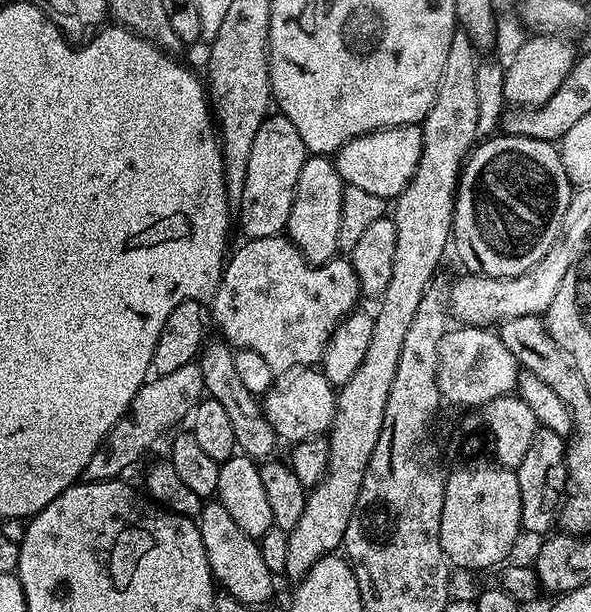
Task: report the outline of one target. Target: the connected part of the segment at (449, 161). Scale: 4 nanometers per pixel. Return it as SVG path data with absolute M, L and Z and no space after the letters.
M456 30L449 45L449 57L445 57L445 69L441 73L437 97L421 124L421 161L409 185L393 203L397 253L393 257L393 277L389 277L389 289L385 289L378 300L379 312L376 310L373 315L375 324L369 350L357 373L353 373L353 377L349 377L349 381L338 388L335 419L326 436L327 471L322 480L308 490L305 513L301 513L297 525L287 532L289 550L282 574L291 578L291 581L303 579L321 557L342 548L349 517L353 517L353 509L357 505L357 493L361 493L361 481L365 477L369 457L373 457L377 437L381 437L385 401L389 401L389 389L393 389L393 373L397 373L397 361L401 359L405 333L409 333L409 325L413 325L421 297L436 278L435 270L447 247L449 251L453 239L451 226L455 216L455 192L459 189L459 176L463 173L467 156L481 135L477 125L477 69L480 60L475 59L475 55L477 48L471 44L466 31Z

